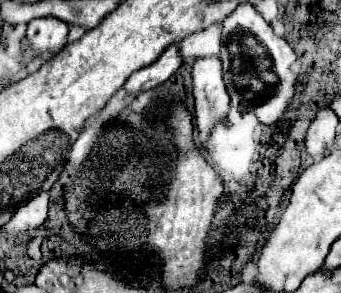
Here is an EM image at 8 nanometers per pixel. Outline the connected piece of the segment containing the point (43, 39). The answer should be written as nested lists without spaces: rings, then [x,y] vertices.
[[[53,17],[33,19],[27,27],[29,49],[35,55],[41,55],[45,51],[55,55],[67,43],[67,31],[69,31],[69,25],[63,23],[61,19],[53,19]]]

